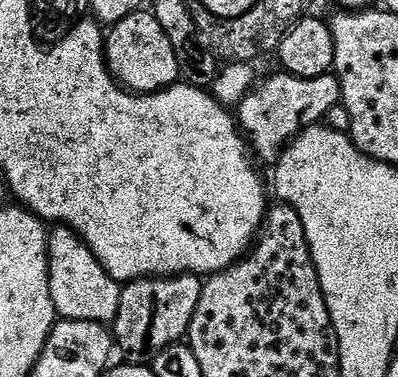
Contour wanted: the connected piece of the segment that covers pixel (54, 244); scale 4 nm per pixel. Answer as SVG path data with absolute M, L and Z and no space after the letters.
M56 225L48 233L48 284L57 315L64 321L87 320L101 325L117 318L120 283L114 281L97 260L90 248L68 226Z

